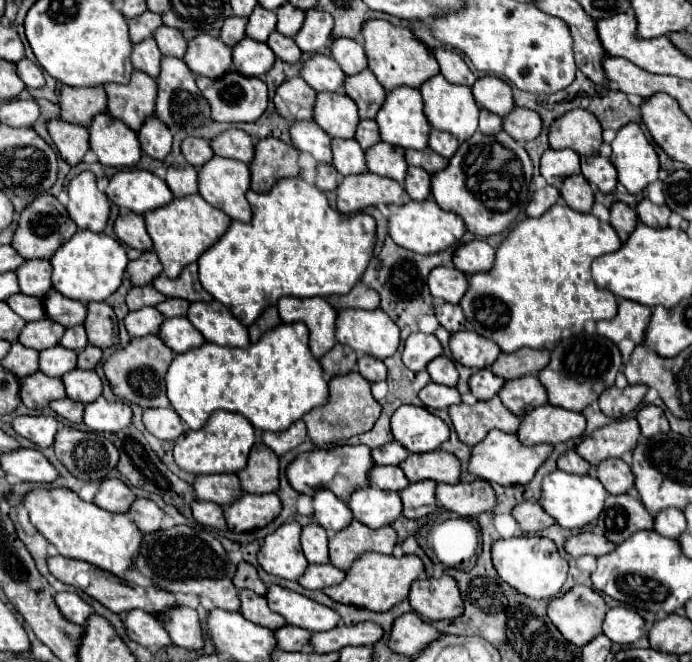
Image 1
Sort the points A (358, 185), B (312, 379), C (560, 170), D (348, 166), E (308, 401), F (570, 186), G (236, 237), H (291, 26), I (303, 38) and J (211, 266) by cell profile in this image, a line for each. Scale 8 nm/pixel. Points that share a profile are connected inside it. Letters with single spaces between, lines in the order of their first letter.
A
B E
C
D
F
G J
H
I

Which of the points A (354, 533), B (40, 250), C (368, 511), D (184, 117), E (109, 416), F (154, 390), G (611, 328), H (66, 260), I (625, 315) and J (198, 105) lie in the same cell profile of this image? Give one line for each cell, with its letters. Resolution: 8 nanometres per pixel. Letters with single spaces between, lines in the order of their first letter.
A
B
C
D J
E
F
G I
H

